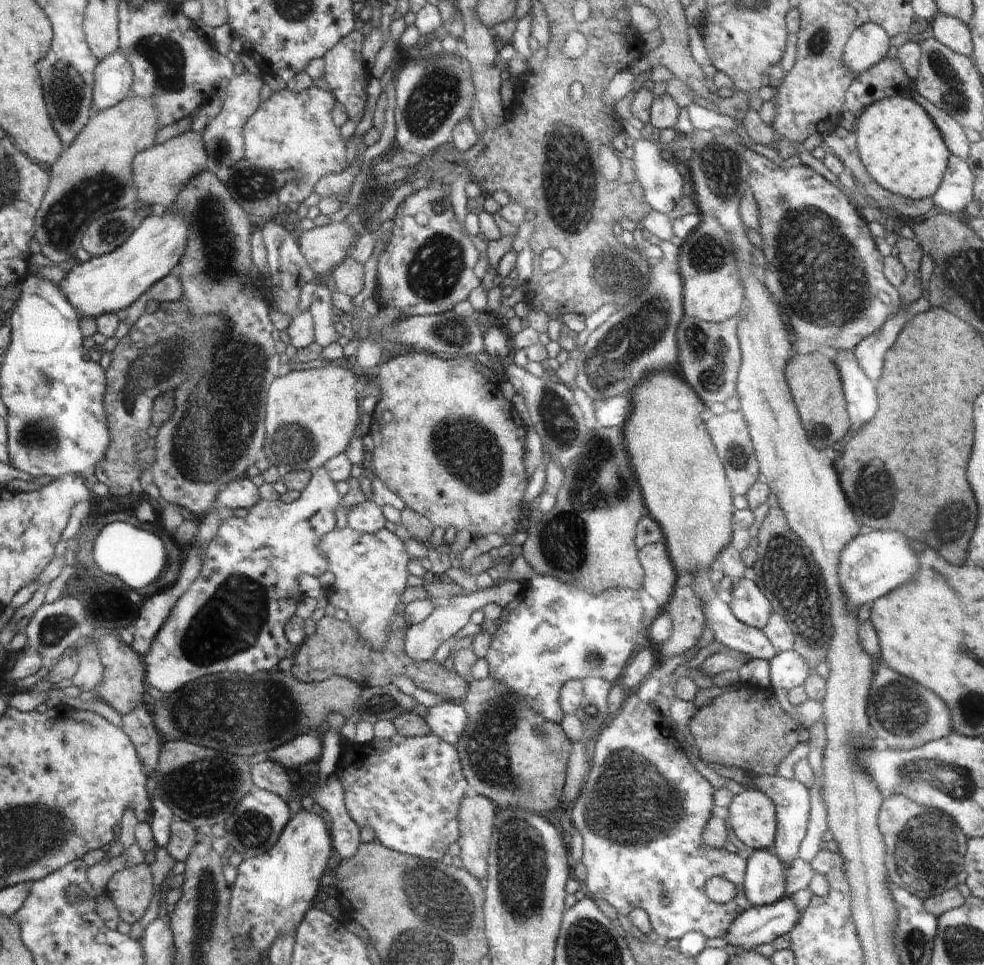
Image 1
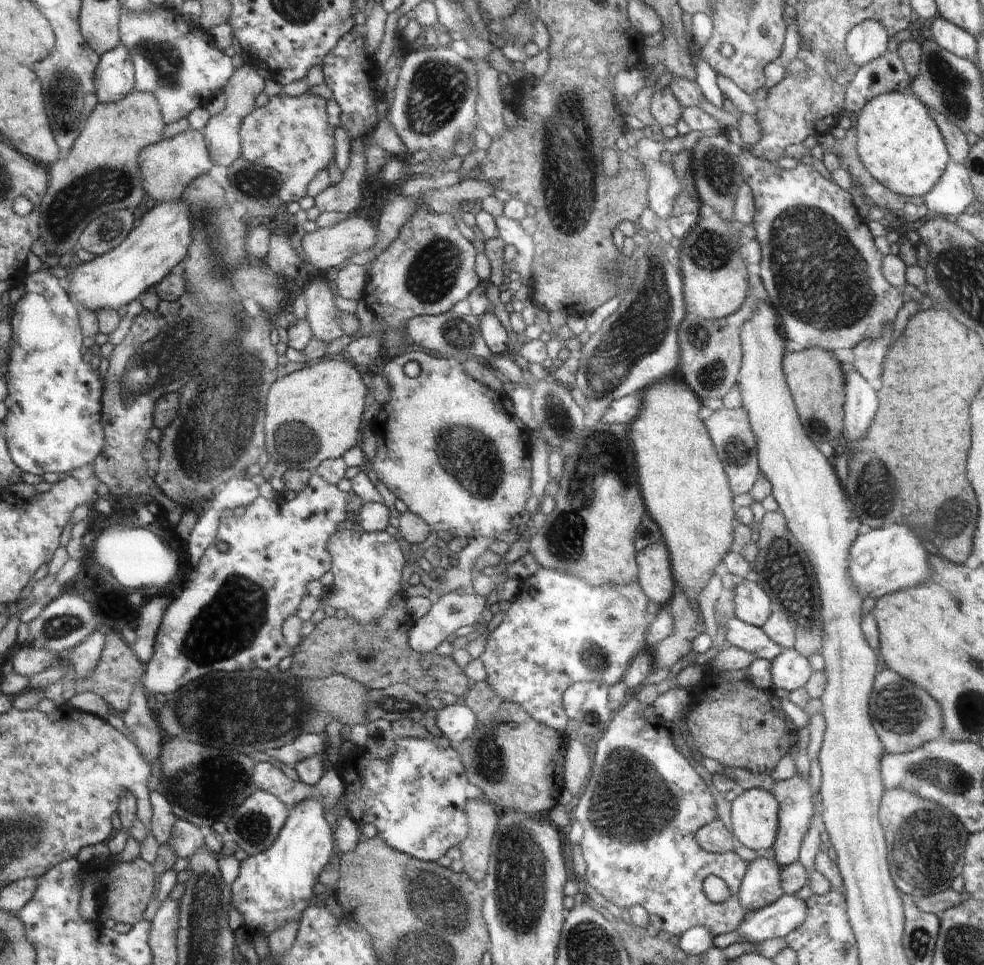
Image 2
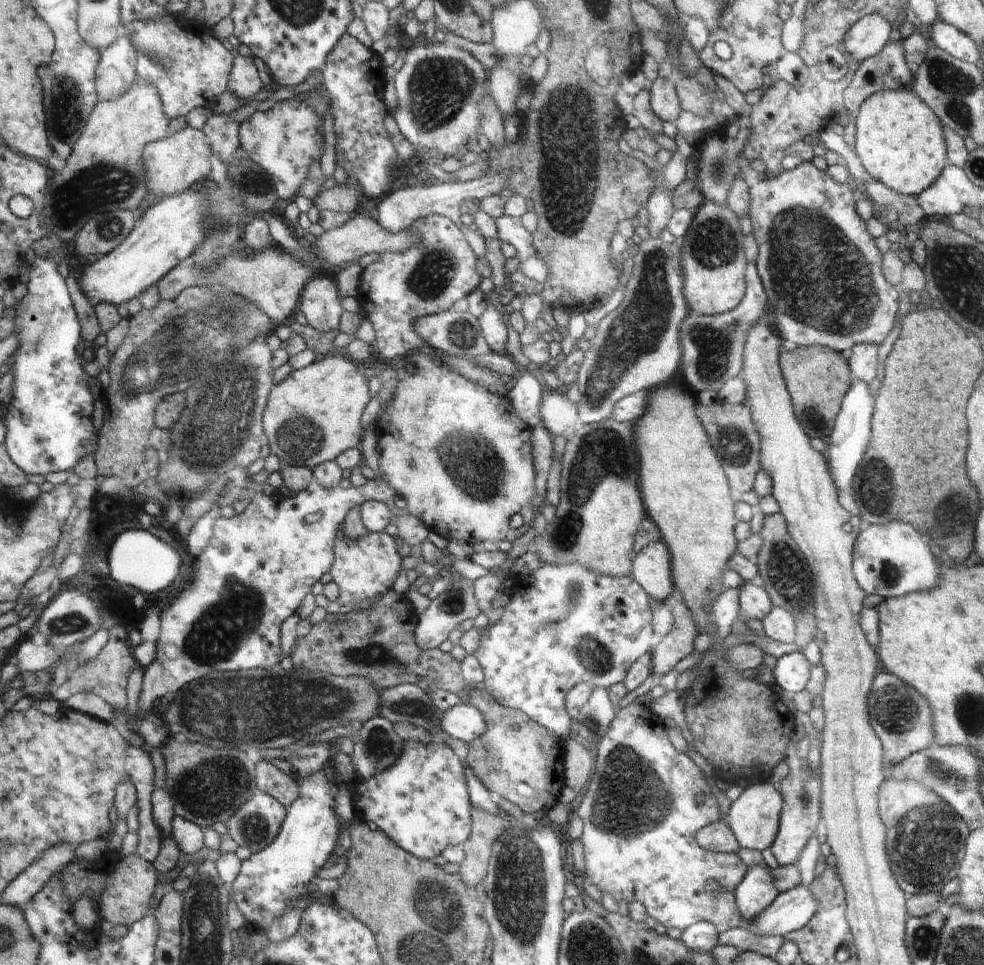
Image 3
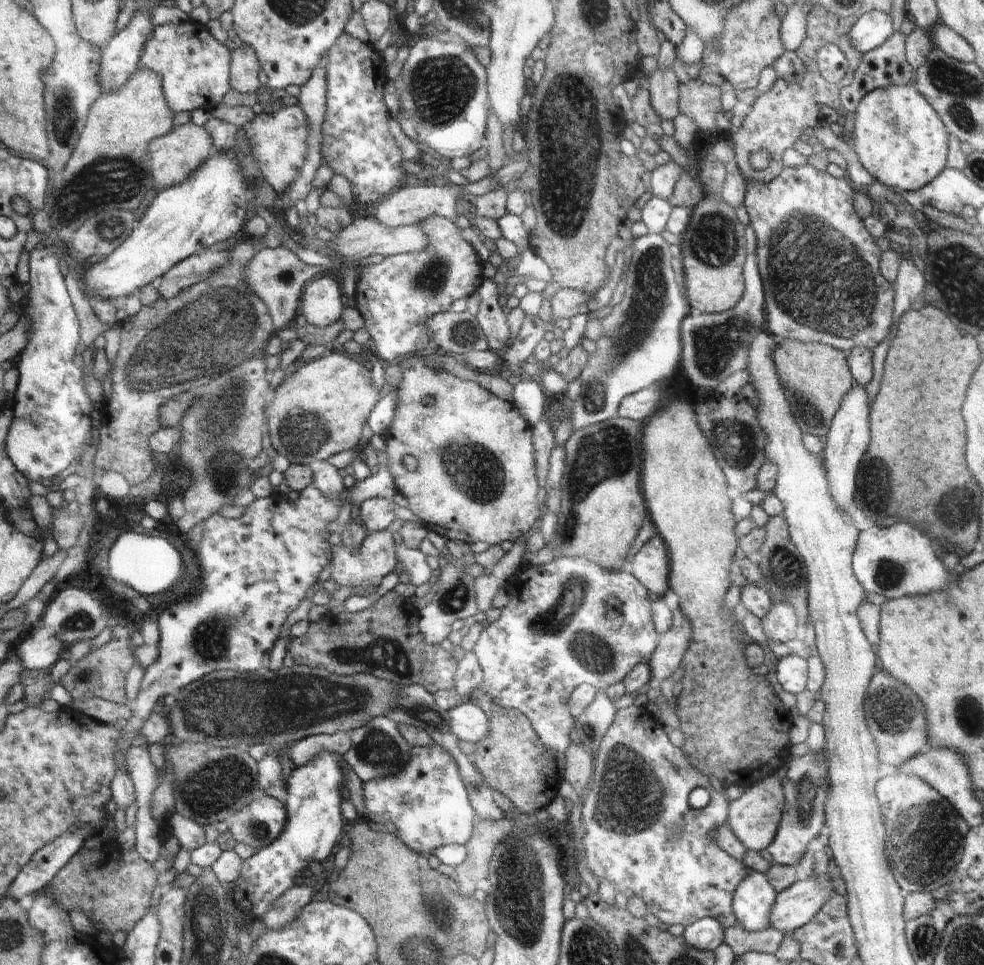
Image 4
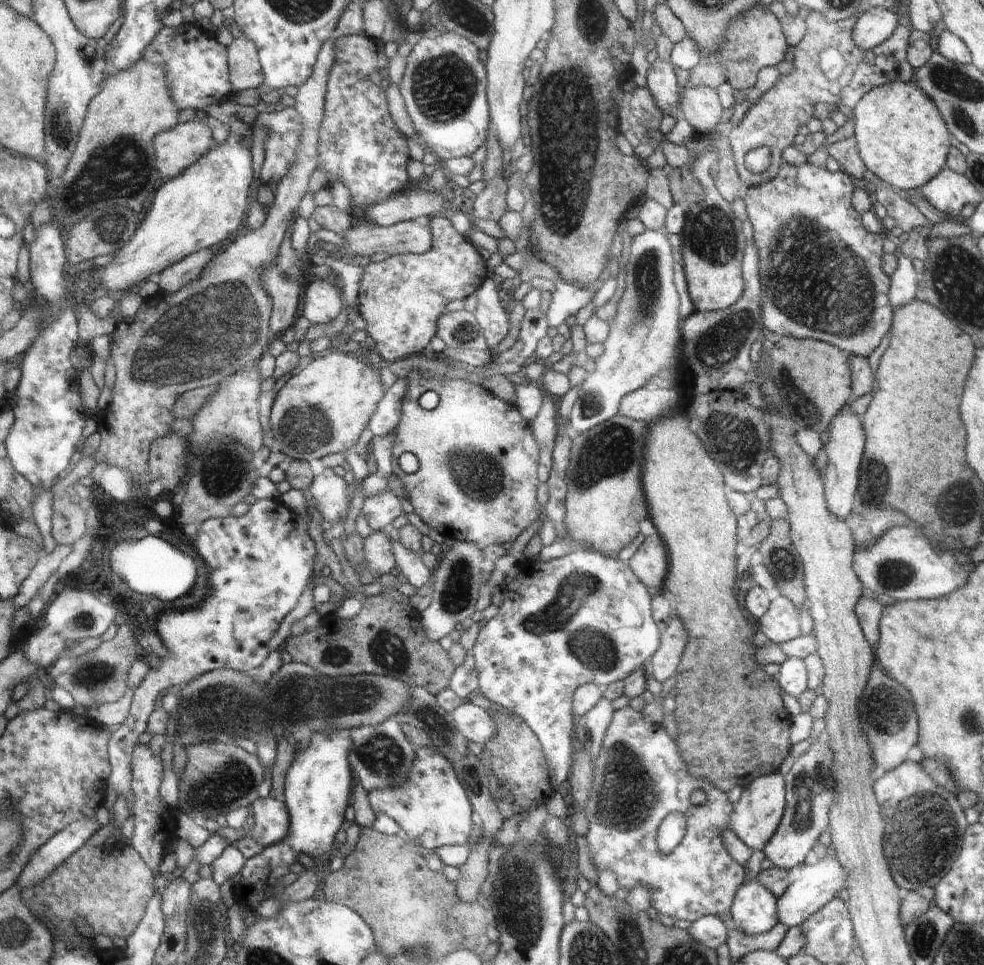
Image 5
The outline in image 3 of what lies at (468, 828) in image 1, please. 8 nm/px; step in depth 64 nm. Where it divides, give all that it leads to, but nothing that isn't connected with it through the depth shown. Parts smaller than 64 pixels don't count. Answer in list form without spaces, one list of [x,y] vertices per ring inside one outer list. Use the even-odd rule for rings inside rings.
[[[472,806],[472,831],[469,839],[461,844],[465,858],[457,872],[468,888],[481,885],[487,873],[492,846],[511,823],[513,821],[504,820],[499,814],[492,816]]]

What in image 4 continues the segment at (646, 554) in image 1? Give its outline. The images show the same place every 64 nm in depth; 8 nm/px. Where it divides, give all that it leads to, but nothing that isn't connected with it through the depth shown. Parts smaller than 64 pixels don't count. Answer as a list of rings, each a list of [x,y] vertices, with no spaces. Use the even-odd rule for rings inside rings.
[[[658,532],[630,559],[629,569],[657,596],[668,590],[668,554]]]

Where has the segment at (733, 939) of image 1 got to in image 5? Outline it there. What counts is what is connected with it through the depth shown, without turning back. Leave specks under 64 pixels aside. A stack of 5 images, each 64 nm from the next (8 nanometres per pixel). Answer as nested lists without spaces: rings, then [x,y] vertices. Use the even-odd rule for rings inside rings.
[[[828,855],[822,859],[815,858],[807,864],[798,864],[787,873],[789,886],[779,899],[779,920],[778,923],[786,927],[799,926],[805,923],[811,915],[815,915],[819,910],[836,898],[840,889],[846,888],[847,874],[845,868],[834,858]]]

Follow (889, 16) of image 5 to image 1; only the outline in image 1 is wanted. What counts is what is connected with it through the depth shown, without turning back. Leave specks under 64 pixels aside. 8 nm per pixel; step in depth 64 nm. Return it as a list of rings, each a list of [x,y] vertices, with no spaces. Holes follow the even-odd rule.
[[[876,23],[858,26],[850,36],[846,47],[845,61],[852,72],[862,74],[886,58],[890,48],[890,37],[884,28]]]

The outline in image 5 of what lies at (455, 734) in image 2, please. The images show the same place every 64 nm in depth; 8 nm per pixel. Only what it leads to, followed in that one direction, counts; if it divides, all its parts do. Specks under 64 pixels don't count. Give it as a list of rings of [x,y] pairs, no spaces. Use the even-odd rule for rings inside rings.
[[[464,701],[450,713],[456,732],[460,732],[468,742],[486,744],[497,732],[497,724],[491,715],[473,703]]]

